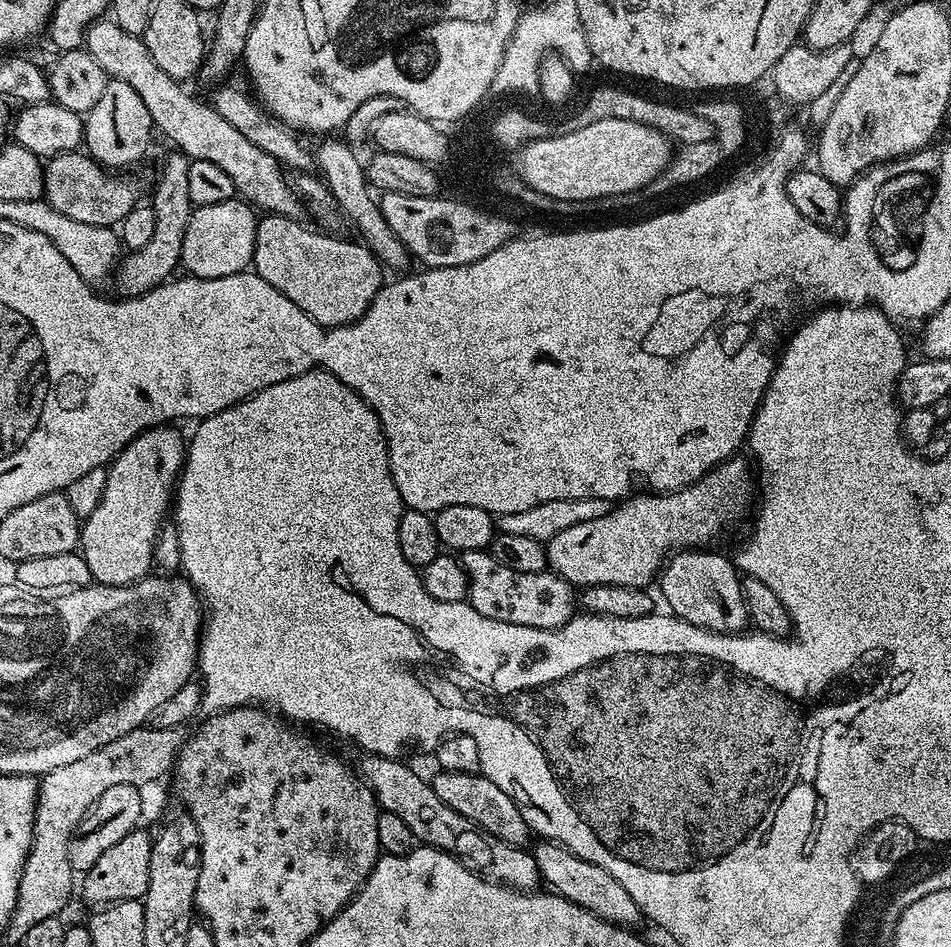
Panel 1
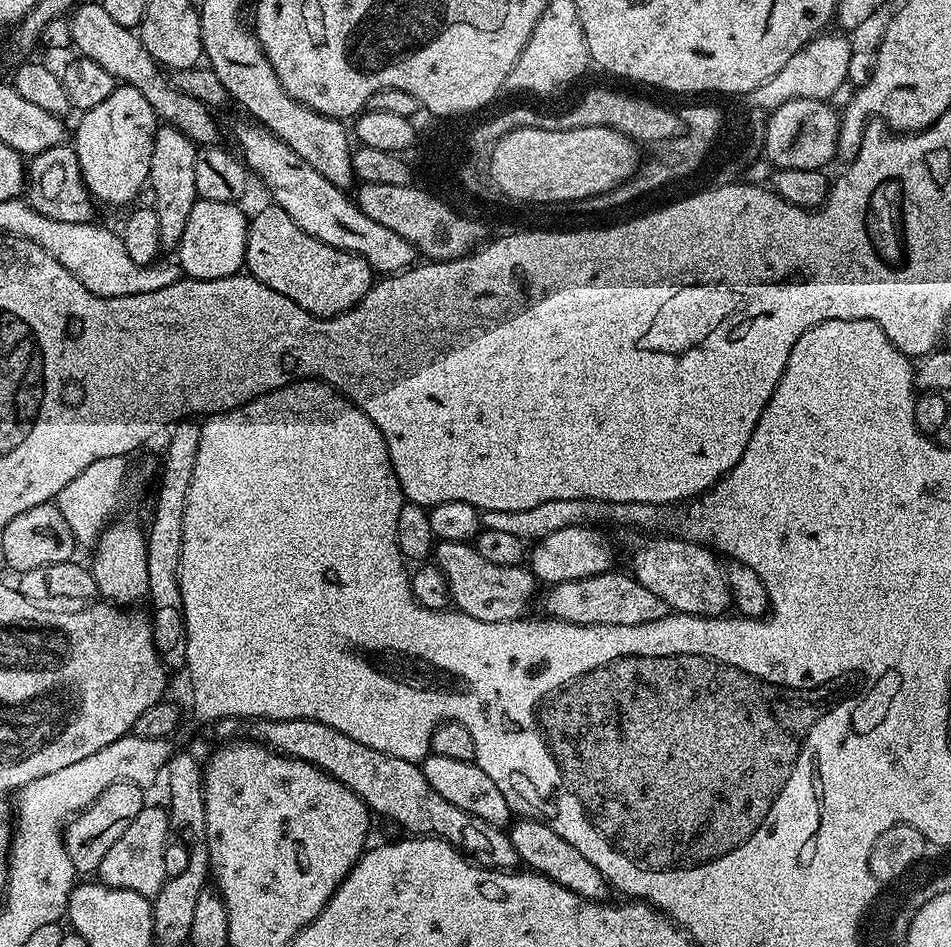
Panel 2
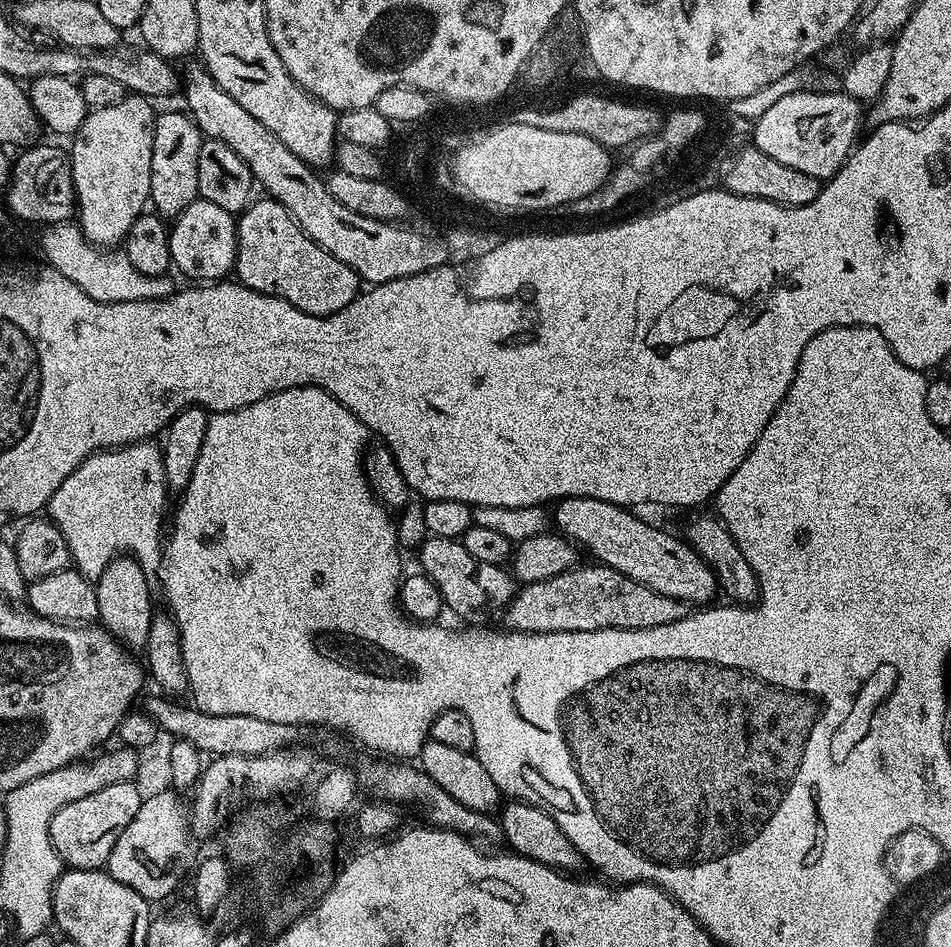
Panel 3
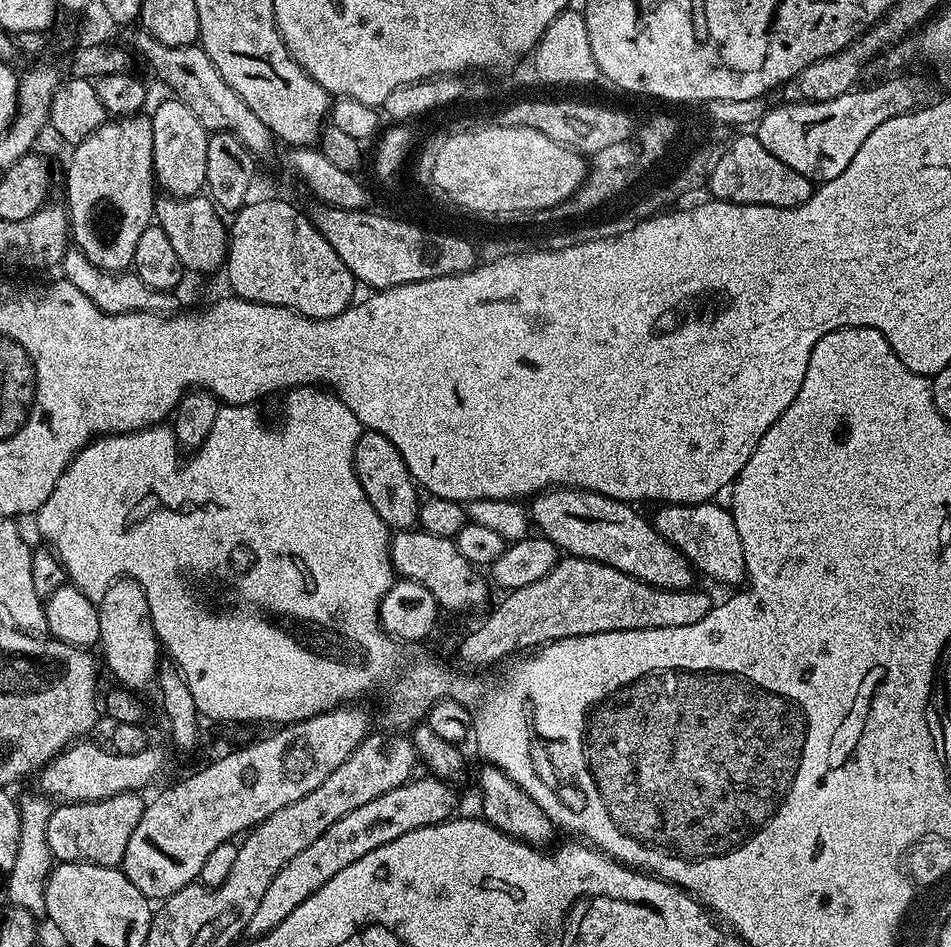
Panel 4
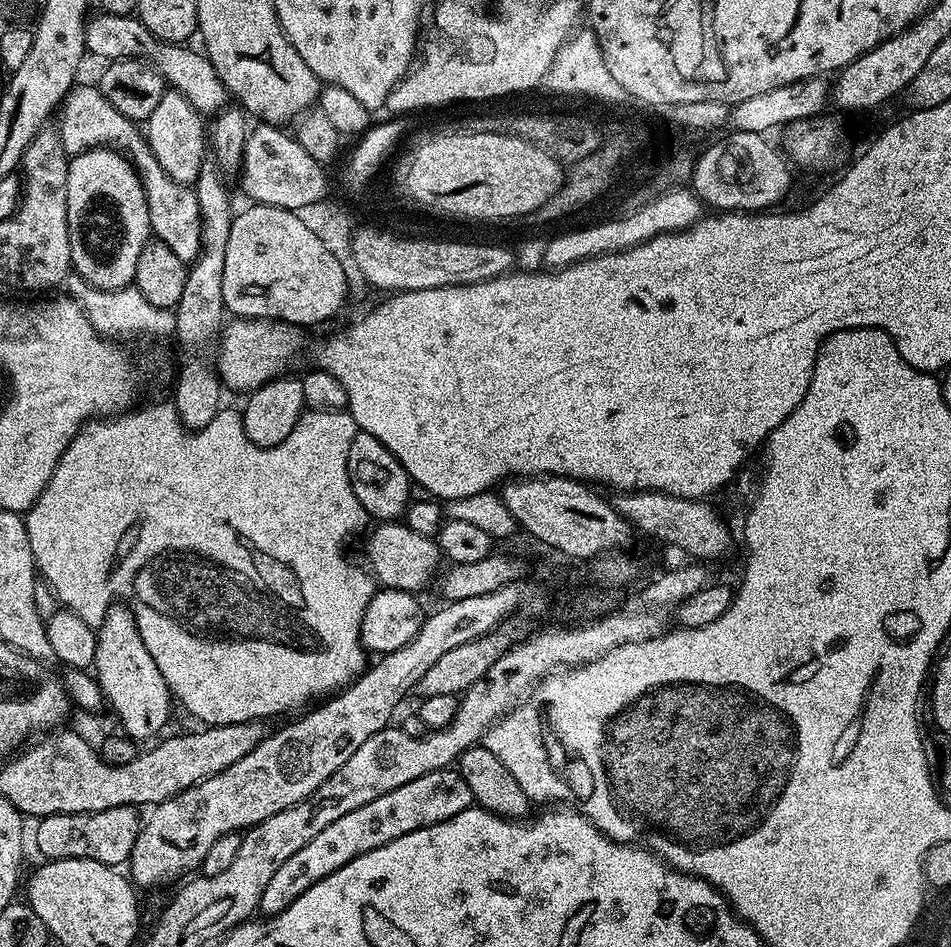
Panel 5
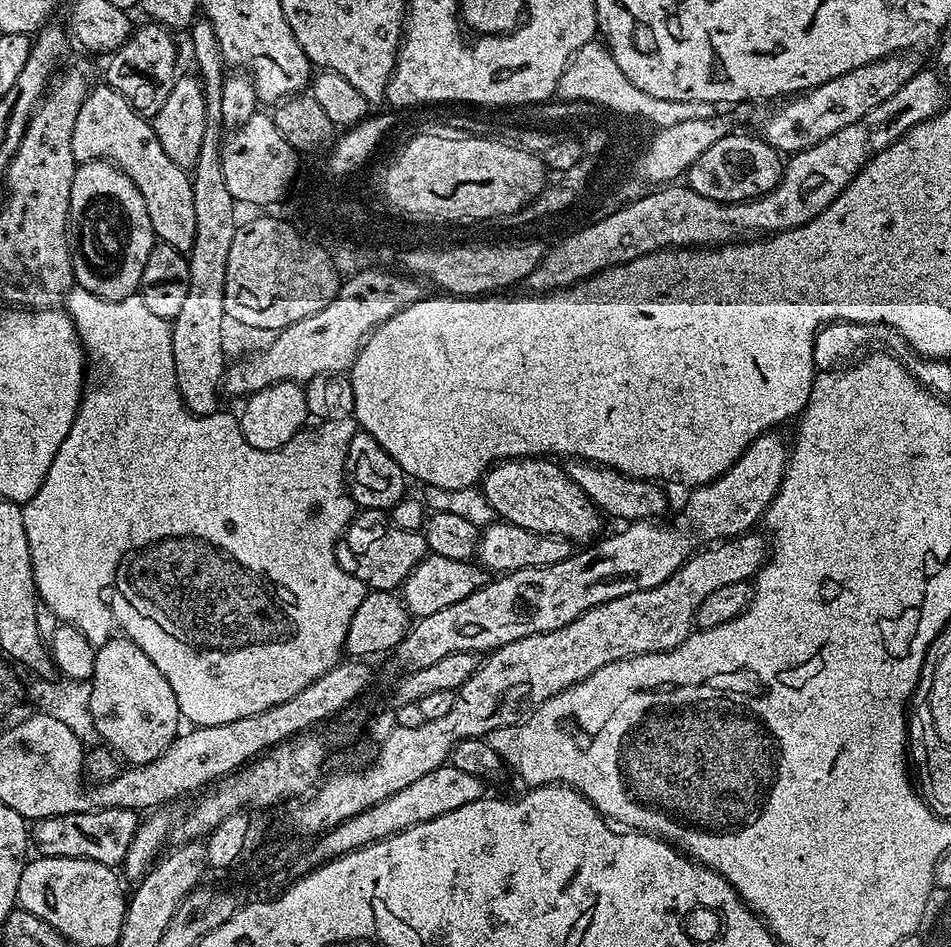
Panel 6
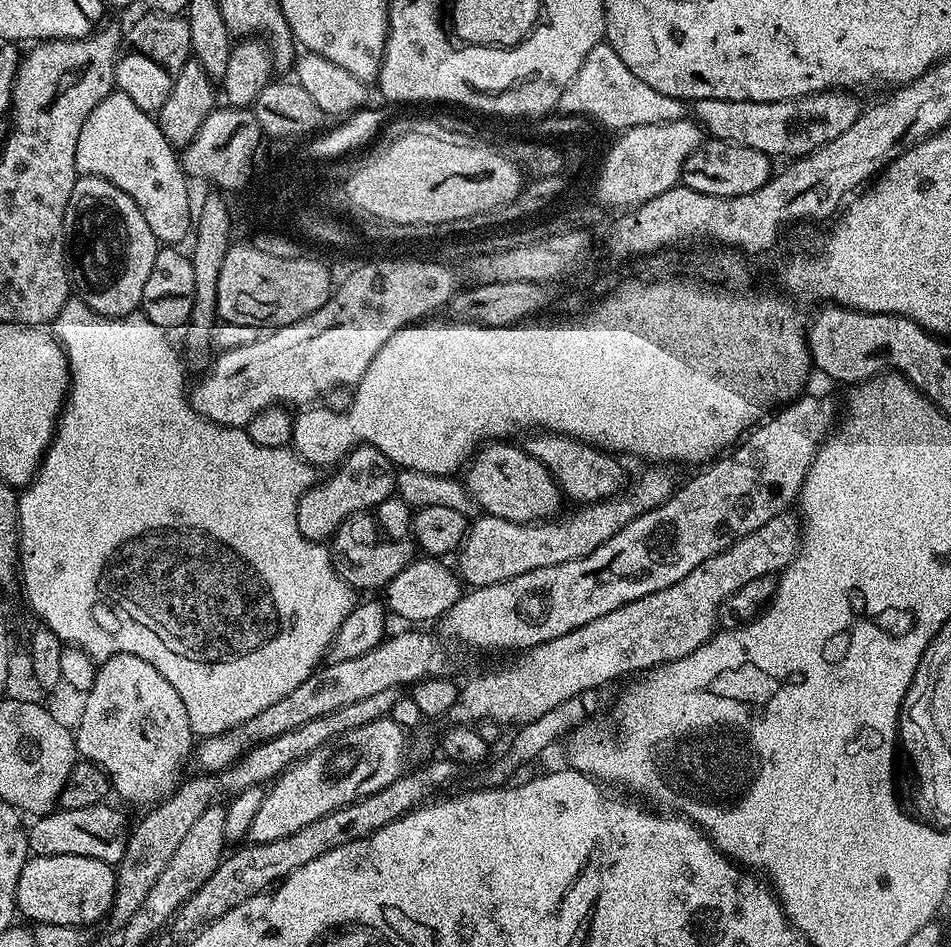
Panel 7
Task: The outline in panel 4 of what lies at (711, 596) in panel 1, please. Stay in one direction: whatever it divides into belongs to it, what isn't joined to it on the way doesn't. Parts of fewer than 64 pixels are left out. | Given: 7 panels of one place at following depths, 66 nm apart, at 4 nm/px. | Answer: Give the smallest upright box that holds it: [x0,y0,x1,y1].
[530,488,694,588]

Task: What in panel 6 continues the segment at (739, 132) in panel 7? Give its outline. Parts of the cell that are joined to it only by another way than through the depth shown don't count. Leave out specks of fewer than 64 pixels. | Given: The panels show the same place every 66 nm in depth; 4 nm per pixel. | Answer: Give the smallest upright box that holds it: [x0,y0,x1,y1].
[763,52,922,154]

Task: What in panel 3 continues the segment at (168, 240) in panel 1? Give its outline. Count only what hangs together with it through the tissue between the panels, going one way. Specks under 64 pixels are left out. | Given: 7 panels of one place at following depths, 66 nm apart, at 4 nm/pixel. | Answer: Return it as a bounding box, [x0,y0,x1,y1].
[150,111,202,218]

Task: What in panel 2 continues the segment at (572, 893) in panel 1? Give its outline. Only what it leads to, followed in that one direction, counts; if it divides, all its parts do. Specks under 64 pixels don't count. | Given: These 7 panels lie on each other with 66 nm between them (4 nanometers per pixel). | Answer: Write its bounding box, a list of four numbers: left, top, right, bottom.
[508,819,610,901]

